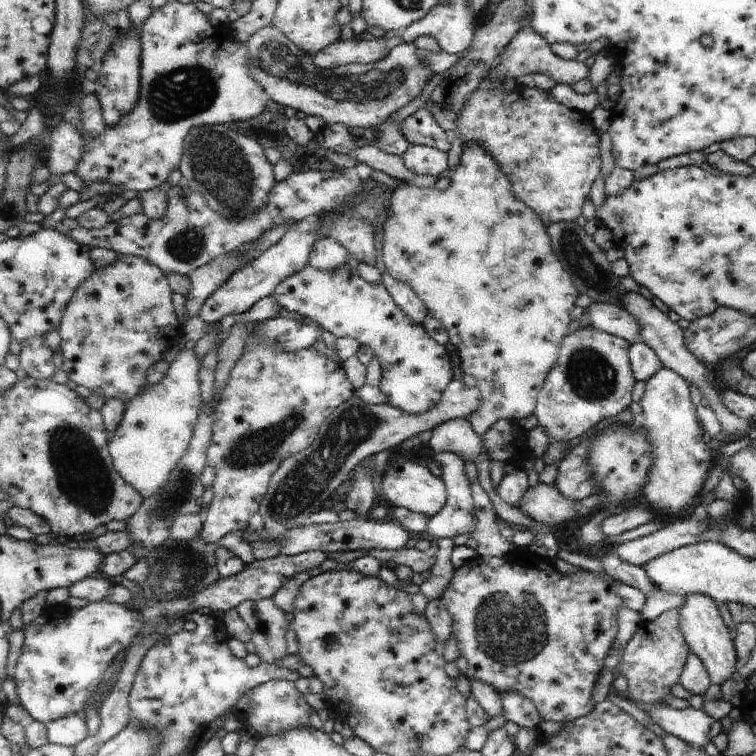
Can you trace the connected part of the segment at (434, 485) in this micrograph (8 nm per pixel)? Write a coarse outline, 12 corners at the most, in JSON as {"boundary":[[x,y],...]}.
{"boundary":[[411,460],[391,468],[382,493],[432,519],[448,503],[443,478]]}

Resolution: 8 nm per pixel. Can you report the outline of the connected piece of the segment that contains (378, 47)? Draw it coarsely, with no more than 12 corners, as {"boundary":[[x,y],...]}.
{"boundary":[[402,36],[339,40],[315,54],[322,69],[374,63]]}

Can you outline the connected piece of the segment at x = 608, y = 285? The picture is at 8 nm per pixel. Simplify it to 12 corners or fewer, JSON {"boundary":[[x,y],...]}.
{"boundary":[[576,221],[547,223],[575,286],[622,307],[626,293],[593,237]]}

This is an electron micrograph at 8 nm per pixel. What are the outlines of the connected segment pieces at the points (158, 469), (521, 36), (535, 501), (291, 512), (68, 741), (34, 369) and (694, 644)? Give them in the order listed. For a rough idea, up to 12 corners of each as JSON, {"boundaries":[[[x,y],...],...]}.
{"boundaries":[[[181,348],[129,401],[114,467],[145,499],[170,480],[204,406],[201,360]],[[533,27],[504,48],[484,86],[545,73],[557,84],[588,79],[591,68],[560,58]],[[555,484],[530,487],[517,508],[557,526],[577,516]],[[451,382],[420,415],[354,395],[313,445],[282,462],[260,506],[281,539],[357,466],[415,434],[477,412],[477,387]],[[80,716],[46,724],[49,743],[72,747],[87,738]],[[46,338],[22,346],[20,366],[39,380],[55,374],[54,350]],[[691,593],[676,609],[690,652],[720,686],[737,658],[717,605]]]}

